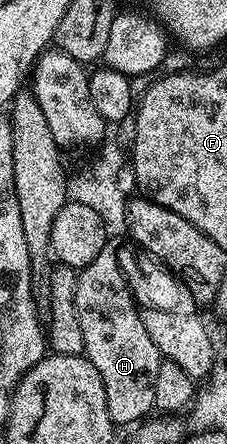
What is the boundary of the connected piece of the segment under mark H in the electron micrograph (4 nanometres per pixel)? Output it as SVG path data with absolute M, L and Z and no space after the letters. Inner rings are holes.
M104 245L97 257L77 272L74 307L78 307L78 324L82 326L83 356L94 363L98 375L102 375L106 411L110 411L113 426L135 426L156 409L154 379L162 358L142 323L140 309L122 275L119 252L114 245Z

